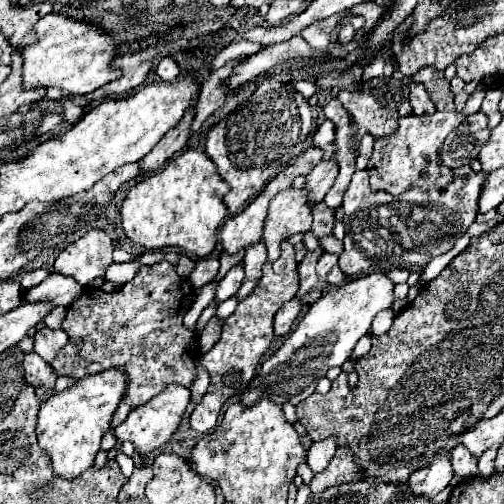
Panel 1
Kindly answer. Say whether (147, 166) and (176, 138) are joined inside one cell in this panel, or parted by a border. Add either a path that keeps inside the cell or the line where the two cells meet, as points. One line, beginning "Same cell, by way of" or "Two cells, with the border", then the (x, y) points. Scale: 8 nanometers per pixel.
Same cell, by way of (160, 150)

